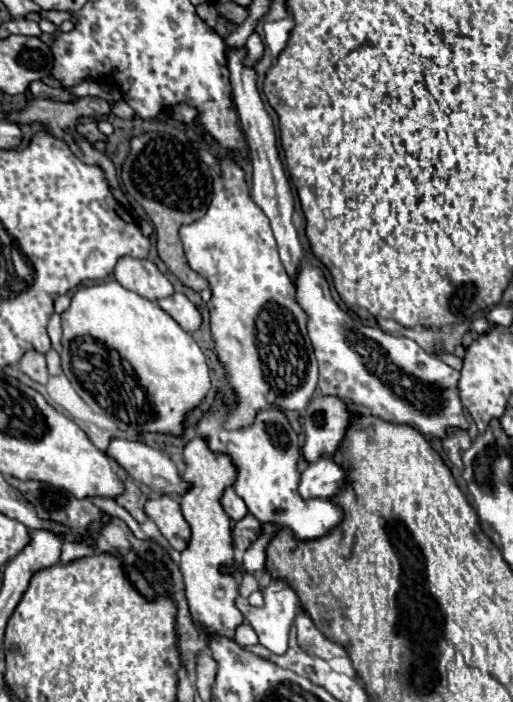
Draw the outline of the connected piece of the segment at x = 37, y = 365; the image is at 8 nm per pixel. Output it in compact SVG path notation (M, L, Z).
M28 350L28 352L22 356L22 360L20 360L20 370L22 370L24 374L28 374L32 380L40 382L40 384L46 384L48 378L50 378L50 374L48 374L48 370L46 370L46 358L44 358L40 352L36 352L36 350Z

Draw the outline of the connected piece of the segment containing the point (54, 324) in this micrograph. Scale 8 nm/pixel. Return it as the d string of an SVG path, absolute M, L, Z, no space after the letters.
M52 314L50 322L48 322L48 336L52 340L52 348L56 352L60 352L60 338L62 338L62 326L60 326L60 316Z

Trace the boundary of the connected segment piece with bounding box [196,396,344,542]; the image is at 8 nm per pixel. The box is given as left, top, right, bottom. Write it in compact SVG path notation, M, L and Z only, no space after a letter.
M218 396L208 416L204 416L198 424L198 434L208 440L210 450L224 452L234 460L234 466L238 468L238 478L234 484L236 494L246 502L248 510L262 522L262 524L274 524L278 528L286 528L292 532L296 540L316 540L326 536L330 530L334 530L344 514L342 508L330 500L330 498L312 498L304 500L298 494L298 434L292 430L290 422L286 420L284 412L280 408L266 408L258 412L256 422L242 430L224 430L222 422L226 420L230 408L222 404L222 398Z

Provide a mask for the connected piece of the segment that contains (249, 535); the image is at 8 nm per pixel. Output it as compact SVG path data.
M248 514L240 522L236 522L236 526L234 526L234 544L236 544L238 560L248 550L248 546L258 538L260 530L262 530L262 524L252 514Z

